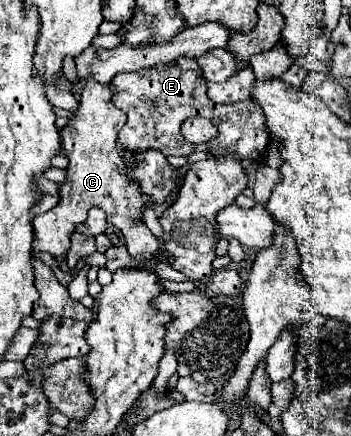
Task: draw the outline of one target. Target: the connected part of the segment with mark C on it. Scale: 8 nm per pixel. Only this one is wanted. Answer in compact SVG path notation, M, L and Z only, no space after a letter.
M87 80L79 108L69 118L69 124L61 130L63 152L69 158L67 184L61 188L59 204L33 218L33 228L37 232L33 252L49 252L53 258L65 262L71 248L71 234L77 230L77 224L87 220L87 212L97 206L103 208L107 221L115 225L124 237L125 246L136 263L146 262L159 253L156 237L140 221L140 210L143 206L141 188L127 176L125 162L117 150L117 134L127 122L125 112L111 104L113 88L101 86L95 80Z

